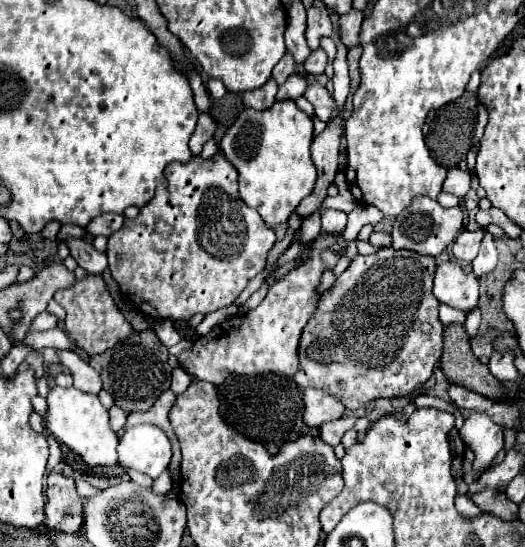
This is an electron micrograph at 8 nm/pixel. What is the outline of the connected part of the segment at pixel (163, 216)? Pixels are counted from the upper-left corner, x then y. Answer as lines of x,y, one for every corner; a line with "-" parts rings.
218,152
208,160
192,156
192,162
166,168
168,190
156,194
152,202
140,208
136,218
126,218
122,228
108,238
108,268
112,278
144,314
152,318
188,320
200,312
214,312
230,306
248,282
266,266
276,236
264,224
260,214
238,196
238,172
228,158

